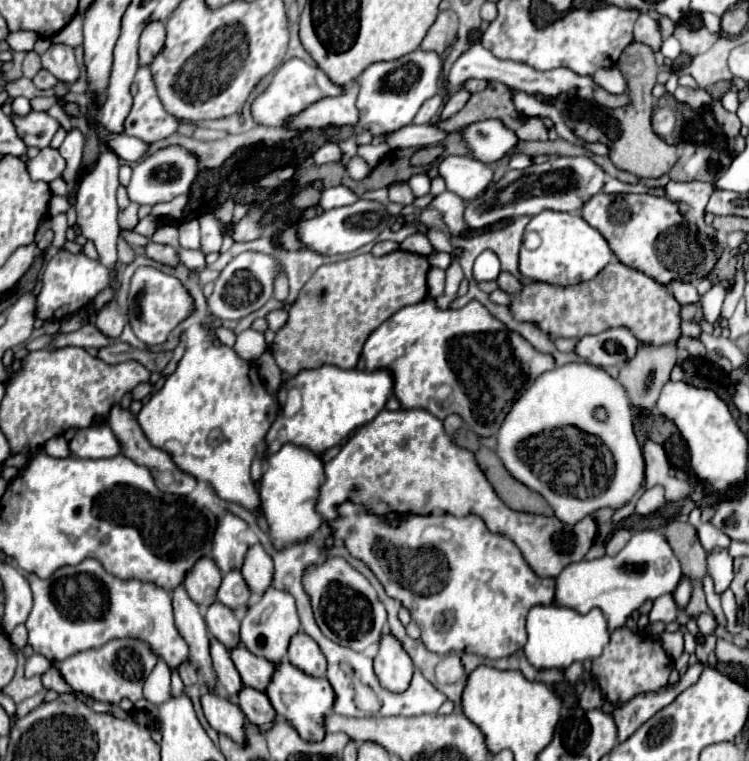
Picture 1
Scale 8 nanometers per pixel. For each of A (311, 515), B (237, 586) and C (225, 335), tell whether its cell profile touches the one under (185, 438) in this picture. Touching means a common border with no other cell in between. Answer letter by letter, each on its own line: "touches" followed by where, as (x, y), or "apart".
A: touches (259, 498)
B: apart
C: touches (221, 343)

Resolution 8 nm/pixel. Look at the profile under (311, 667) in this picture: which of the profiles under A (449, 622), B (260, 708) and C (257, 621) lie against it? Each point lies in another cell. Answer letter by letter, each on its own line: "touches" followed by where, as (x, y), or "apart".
A: apart
B: apart
C: touches (289, 643)

